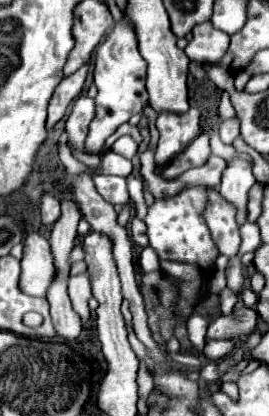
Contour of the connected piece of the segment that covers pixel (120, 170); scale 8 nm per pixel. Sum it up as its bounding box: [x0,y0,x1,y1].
[102,150,132,176]

